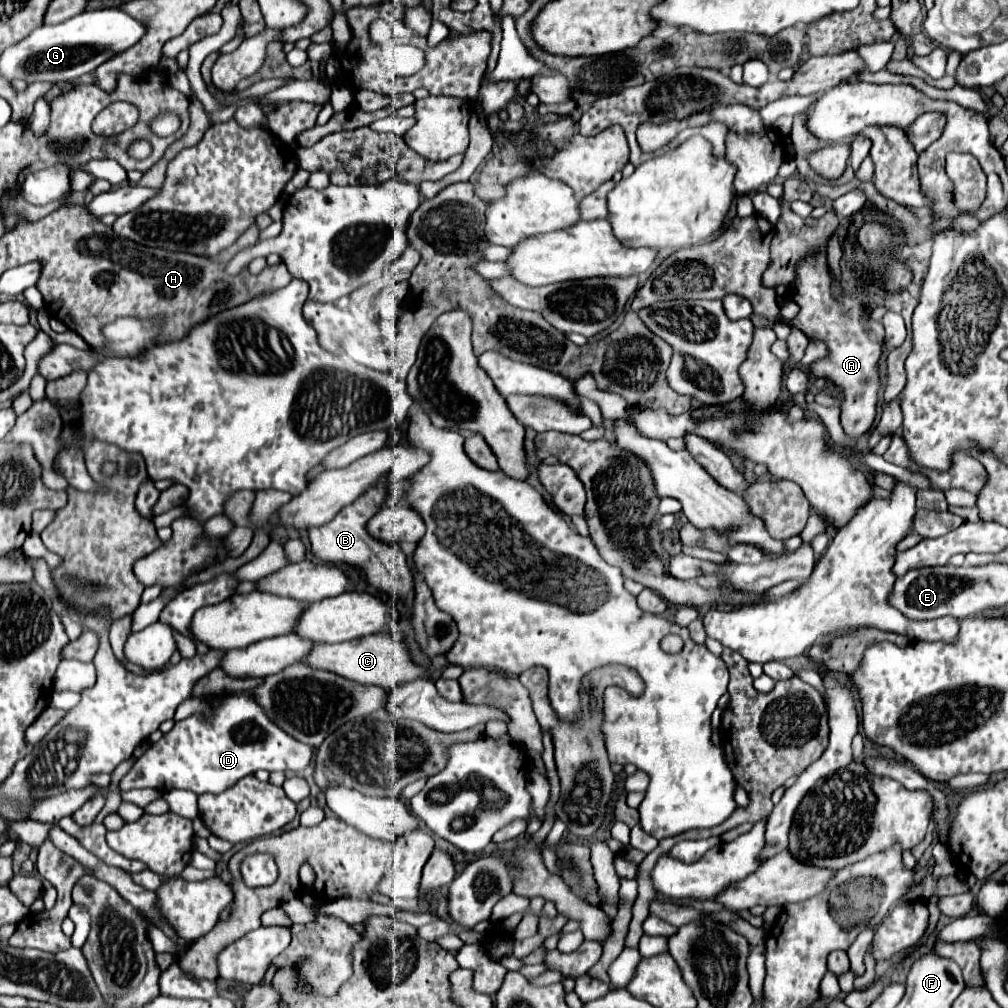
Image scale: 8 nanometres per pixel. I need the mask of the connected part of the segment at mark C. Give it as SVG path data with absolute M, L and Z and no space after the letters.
M374 633L374 635L366 635L360 639L342 641L334 645L314 645L314 651L306 655L304 665L318 667L322 671L334 671L344 679L354 679L356 683L362 685L378 685L384 689L406 683L410 679L418 679L424 673L422 667L412 663L406 645L388 633Z

